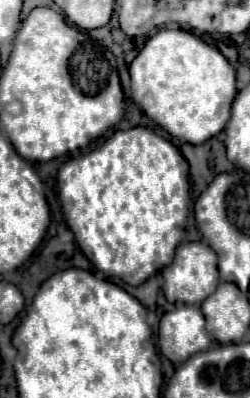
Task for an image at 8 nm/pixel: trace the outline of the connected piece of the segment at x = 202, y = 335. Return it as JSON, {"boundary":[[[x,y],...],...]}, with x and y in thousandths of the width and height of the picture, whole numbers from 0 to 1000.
{"boundary":[[[724,769],[652,789],[636,809],[636,879],[692,915],[828,879],[844,864],[796,769]]]}

